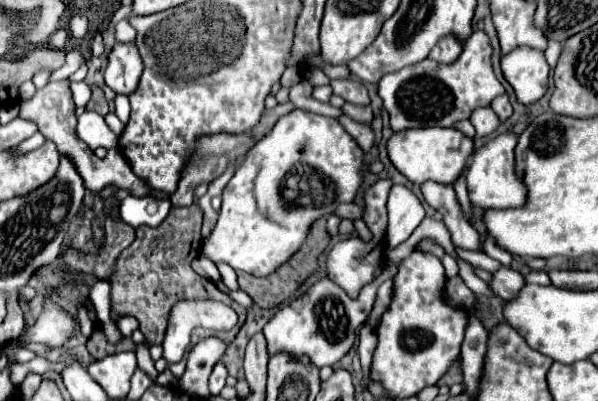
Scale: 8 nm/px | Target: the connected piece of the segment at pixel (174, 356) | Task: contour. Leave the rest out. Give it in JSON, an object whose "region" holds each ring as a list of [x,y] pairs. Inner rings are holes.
{"region":[[[193,299],[177,301],[169,315],[169,327],[163,341],[163,357],[169,363],[179,363],[189,347],[189,337],[195,327],[213,331],[229,331],[238,321],[237,313],[221,301]]]}

